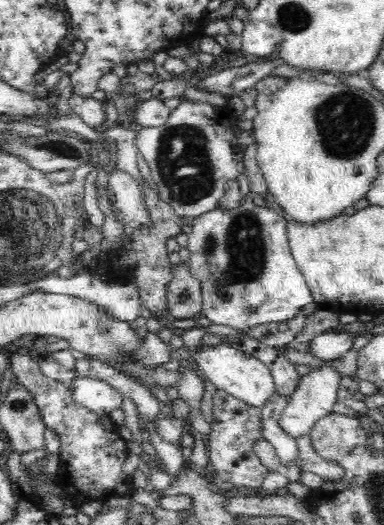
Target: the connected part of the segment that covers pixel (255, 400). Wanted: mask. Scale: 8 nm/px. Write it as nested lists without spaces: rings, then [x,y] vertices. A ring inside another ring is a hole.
[[[228,343],[217,344],[217,346],[205,346],[196,354],[185,350],[179,354],[180,356],[187,355],[194,366],[199,367],[203,376],[209,378],[217,389],[228,392],[231,396],[248,404],[249,407],[263,409],[272,397],[272,394],[276,392],[272,374],[267,366],[257,358],[237,351]]]

